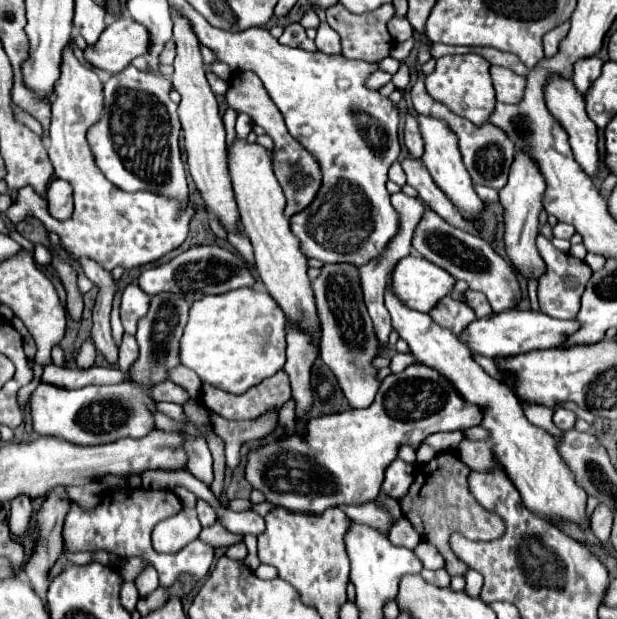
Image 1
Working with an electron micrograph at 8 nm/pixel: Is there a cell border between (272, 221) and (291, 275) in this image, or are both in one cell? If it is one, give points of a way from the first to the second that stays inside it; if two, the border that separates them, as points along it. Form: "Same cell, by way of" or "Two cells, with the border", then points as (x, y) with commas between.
Same cell, by way of (275, 254), (293, 265)

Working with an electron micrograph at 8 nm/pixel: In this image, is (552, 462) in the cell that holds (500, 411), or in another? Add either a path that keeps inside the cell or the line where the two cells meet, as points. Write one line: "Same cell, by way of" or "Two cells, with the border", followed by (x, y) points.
Same cell, by way of (520, 441)

